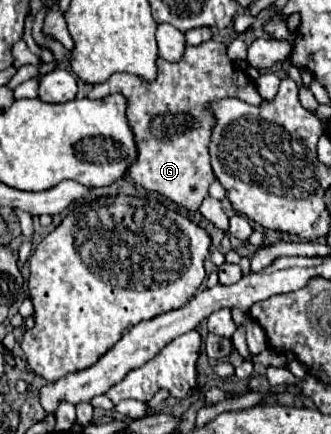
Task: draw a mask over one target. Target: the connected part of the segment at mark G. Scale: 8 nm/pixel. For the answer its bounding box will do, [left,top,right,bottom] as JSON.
[90,41,262,213]

